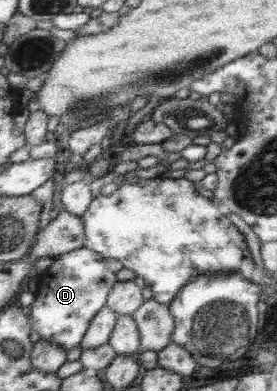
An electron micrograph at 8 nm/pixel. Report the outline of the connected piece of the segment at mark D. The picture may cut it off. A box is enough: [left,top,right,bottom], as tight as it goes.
[26,246,116,352]

